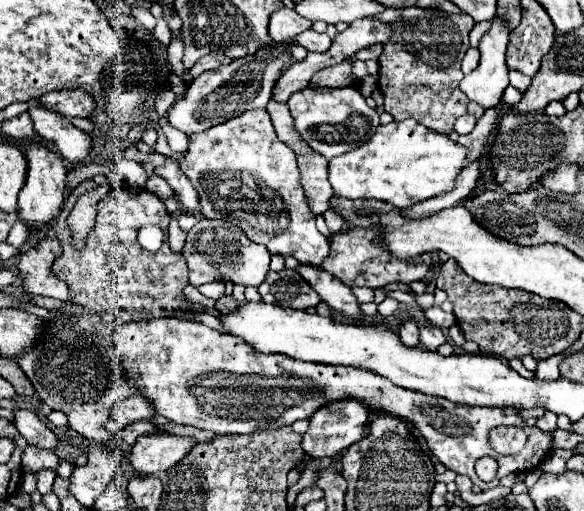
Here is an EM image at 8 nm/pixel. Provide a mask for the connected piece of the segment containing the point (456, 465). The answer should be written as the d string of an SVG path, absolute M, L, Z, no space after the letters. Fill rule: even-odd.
M191 304L196 313L187 312L187 319L164 318L150 322L128 322L116 332L118 352L128 378L136 382L140 394L152 398L160 416L174 424L196 426L214 434L252 434L262 428L290 426L296 420L310 418L322 404L334 400L360 400L370 410L392 414L416 426L426 440L430 452L456 474L466 474L482 490L498 486L500 478L510 472L528 472L538 468L552 450L552 432L542 432L536 426L528 428L524 418L514 408L466 408L438 396L410 392L382 380L382 376L364 372L352 366L328 366L300 362L282 354L260 354L244 340L234 340L230 334L220 334L200 323L195 317L213 311L202 304ZM514 424L526 430L528 442L516 456L494 456L500 464L492 482L482 482L474 472L474 462L488 456L488 432L494 426Z

